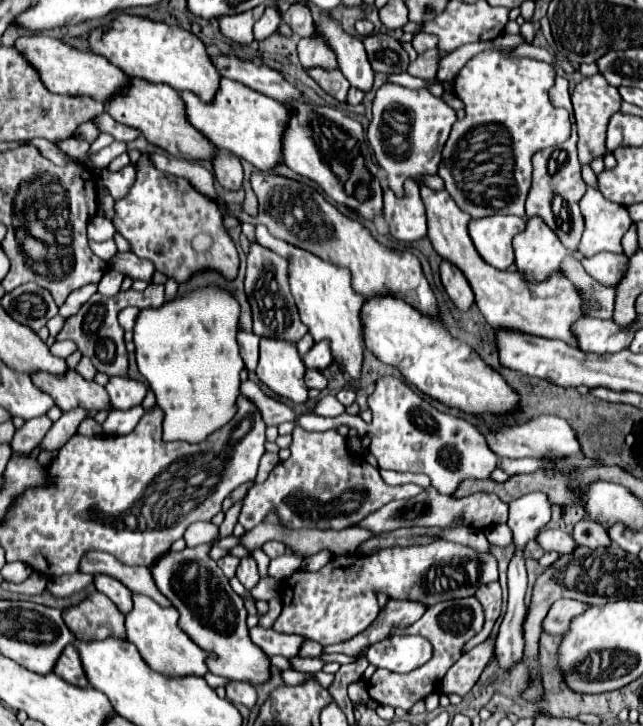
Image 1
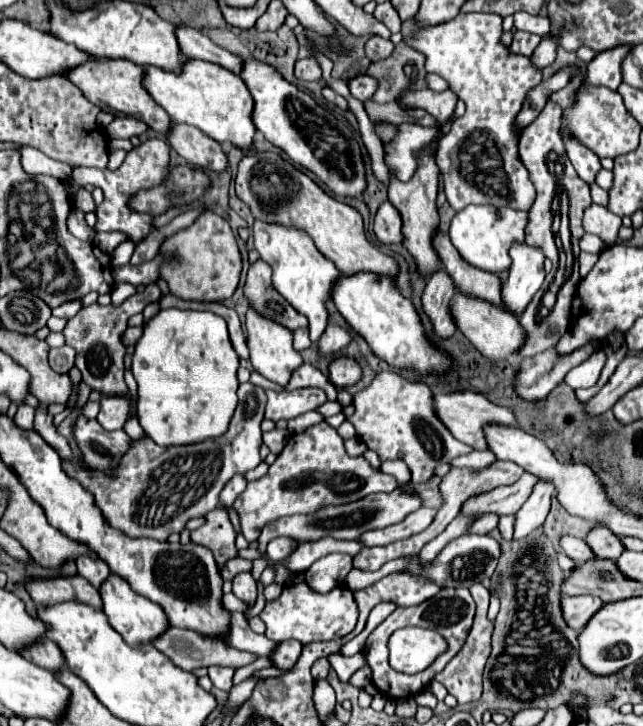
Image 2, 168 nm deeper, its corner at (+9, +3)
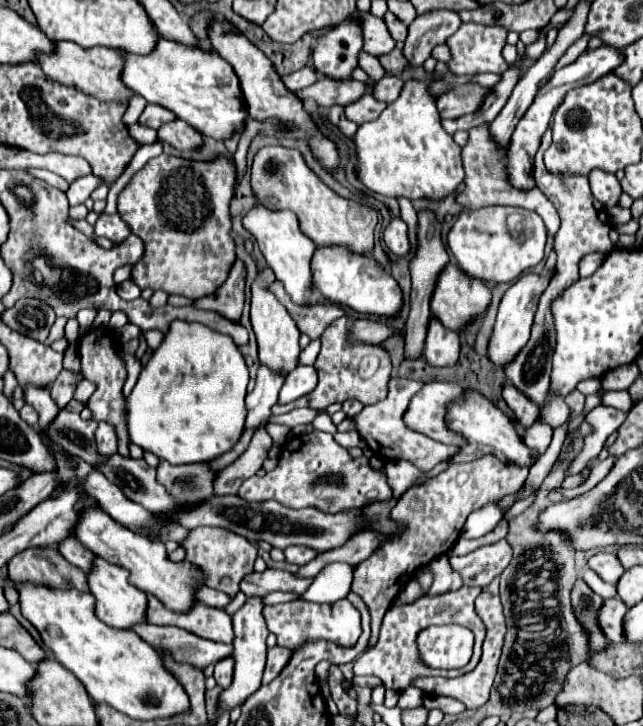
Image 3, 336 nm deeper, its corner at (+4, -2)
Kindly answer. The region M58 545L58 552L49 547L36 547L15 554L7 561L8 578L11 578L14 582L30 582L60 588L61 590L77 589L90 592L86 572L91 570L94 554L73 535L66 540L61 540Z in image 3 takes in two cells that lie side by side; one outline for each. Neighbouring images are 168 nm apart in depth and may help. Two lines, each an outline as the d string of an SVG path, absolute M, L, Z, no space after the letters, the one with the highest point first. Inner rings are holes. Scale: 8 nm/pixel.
M72 535L70 538L58 542L58 545L58 552L63 555L65 560L80 568L83 572L91 570L94 554L88 548L85 548L78 538Z
M28 548L7 561L8 578L14 582L42 584L61 590L89 591L86 572L73 566L57 550Z

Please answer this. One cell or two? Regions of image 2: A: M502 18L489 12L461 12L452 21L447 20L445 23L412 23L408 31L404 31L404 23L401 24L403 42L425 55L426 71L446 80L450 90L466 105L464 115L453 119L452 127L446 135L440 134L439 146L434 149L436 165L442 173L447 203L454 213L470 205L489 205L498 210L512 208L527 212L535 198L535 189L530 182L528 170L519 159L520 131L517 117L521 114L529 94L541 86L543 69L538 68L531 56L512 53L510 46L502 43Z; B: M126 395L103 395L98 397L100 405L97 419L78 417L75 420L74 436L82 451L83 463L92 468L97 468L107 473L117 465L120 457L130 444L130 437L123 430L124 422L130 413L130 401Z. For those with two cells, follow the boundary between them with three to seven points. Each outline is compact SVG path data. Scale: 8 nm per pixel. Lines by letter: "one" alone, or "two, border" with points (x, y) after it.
A: one
B: two, border (97, 419), (107, 430), (122, 429)

